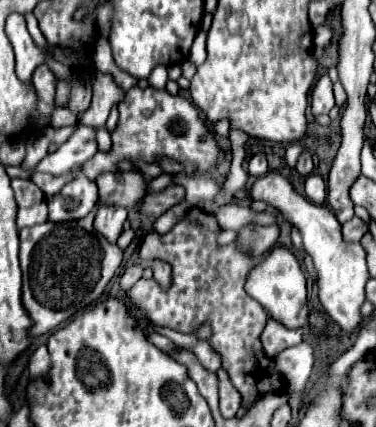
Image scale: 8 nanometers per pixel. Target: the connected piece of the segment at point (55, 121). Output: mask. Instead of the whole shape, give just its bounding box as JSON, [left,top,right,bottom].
[47,108,77,128]

